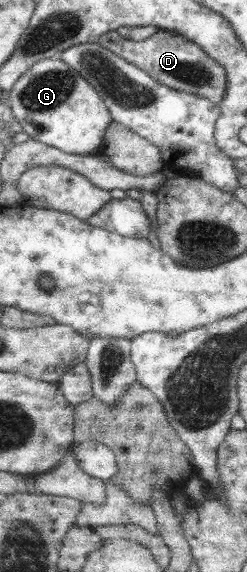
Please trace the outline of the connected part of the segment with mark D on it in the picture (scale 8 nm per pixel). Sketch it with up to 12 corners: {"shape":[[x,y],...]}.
{"shape":[[184,34],[96,42],[160,84],[224,100],[225,70]]}

